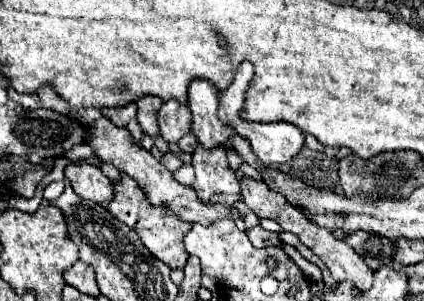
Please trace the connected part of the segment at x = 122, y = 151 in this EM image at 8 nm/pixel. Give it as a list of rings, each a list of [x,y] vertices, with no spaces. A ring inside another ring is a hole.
[[[50,86],[38,88],[38,92],[34,92],[32,96],[20,96],[20,104],[26,110],[28,108],[34,110],[34,108],[46,108],[48,106],[52,110],[62,110],[62,114],[74,116],[76,120],[82,120],[82,124],[90,126],[90,140],[88,140],[88,144],[94,150],[94,154],[100,156],[102,162],[114,164],[120,172],[124,172],[132,180],[136,180],[136,184],[144,190],[144,194],[146,194],[146,198],[148,198],[150,204],[164,206],[178,220],[196,222],[196,224],[202,224],[202,226],[210,226],[210,224],[214,224],[216,220],[222,220],[222,218],[232,218],[232,220],[242,218],[236,208],[228,208],[224,204],[202,202],[198,198],[198,194],[190,186],[184,186],[184,184],[176,182],[174,174],[170,170],[166,170],[164,164],[160,164],[148,150],[144,150],[142,146],[134,148],[134,144],[130,144],[130,136],[126,136],[126,130],[114,126],[106,116],[102,116],[102,112],[98,108],[72,108],[68,102],[64,102],[62,98],[58,98],[58,94]]]

